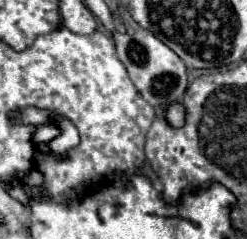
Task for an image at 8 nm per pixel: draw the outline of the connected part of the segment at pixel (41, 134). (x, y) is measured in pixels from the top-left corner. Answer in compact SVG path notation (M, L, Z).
M39 125L35 135L33 135L33 141L35 145L41 149L41 151L49 151L47 149L47 141L51 141L55 135L59 135L59 129L57 127L51 127L51 125Z

